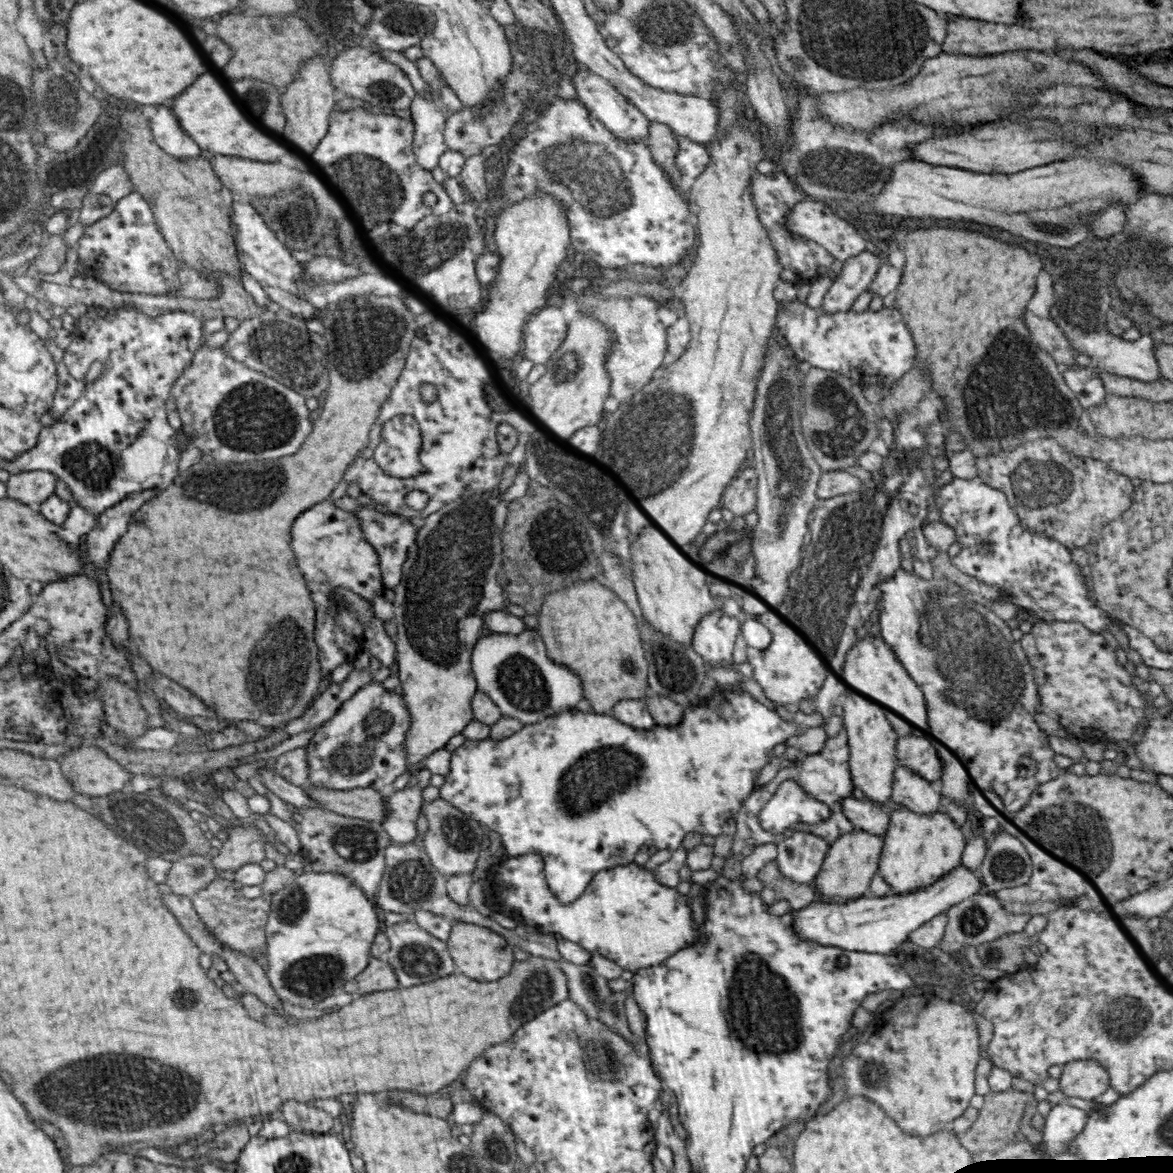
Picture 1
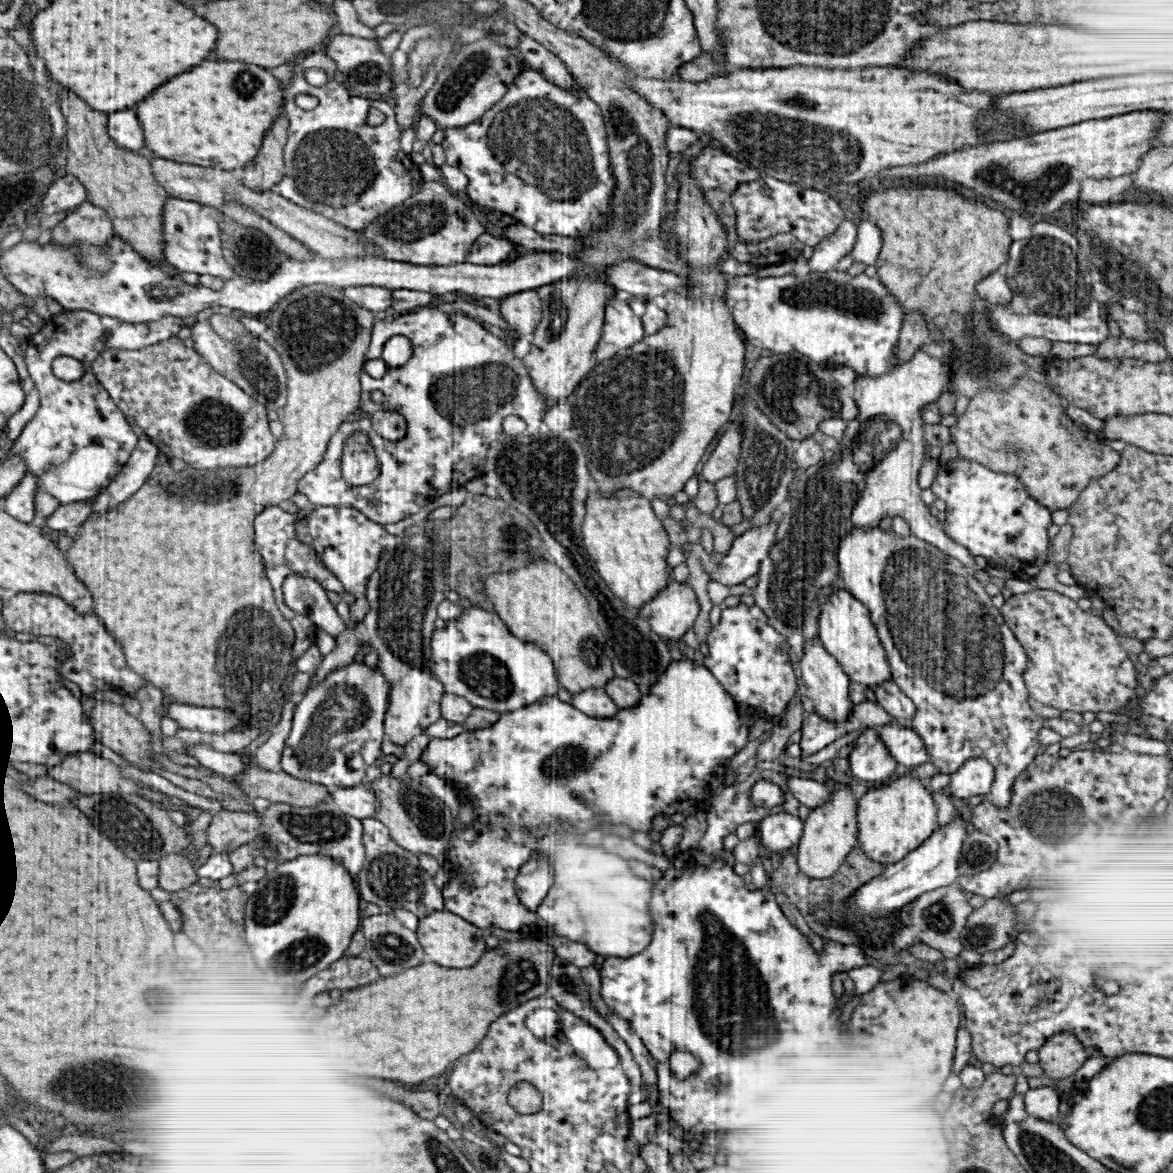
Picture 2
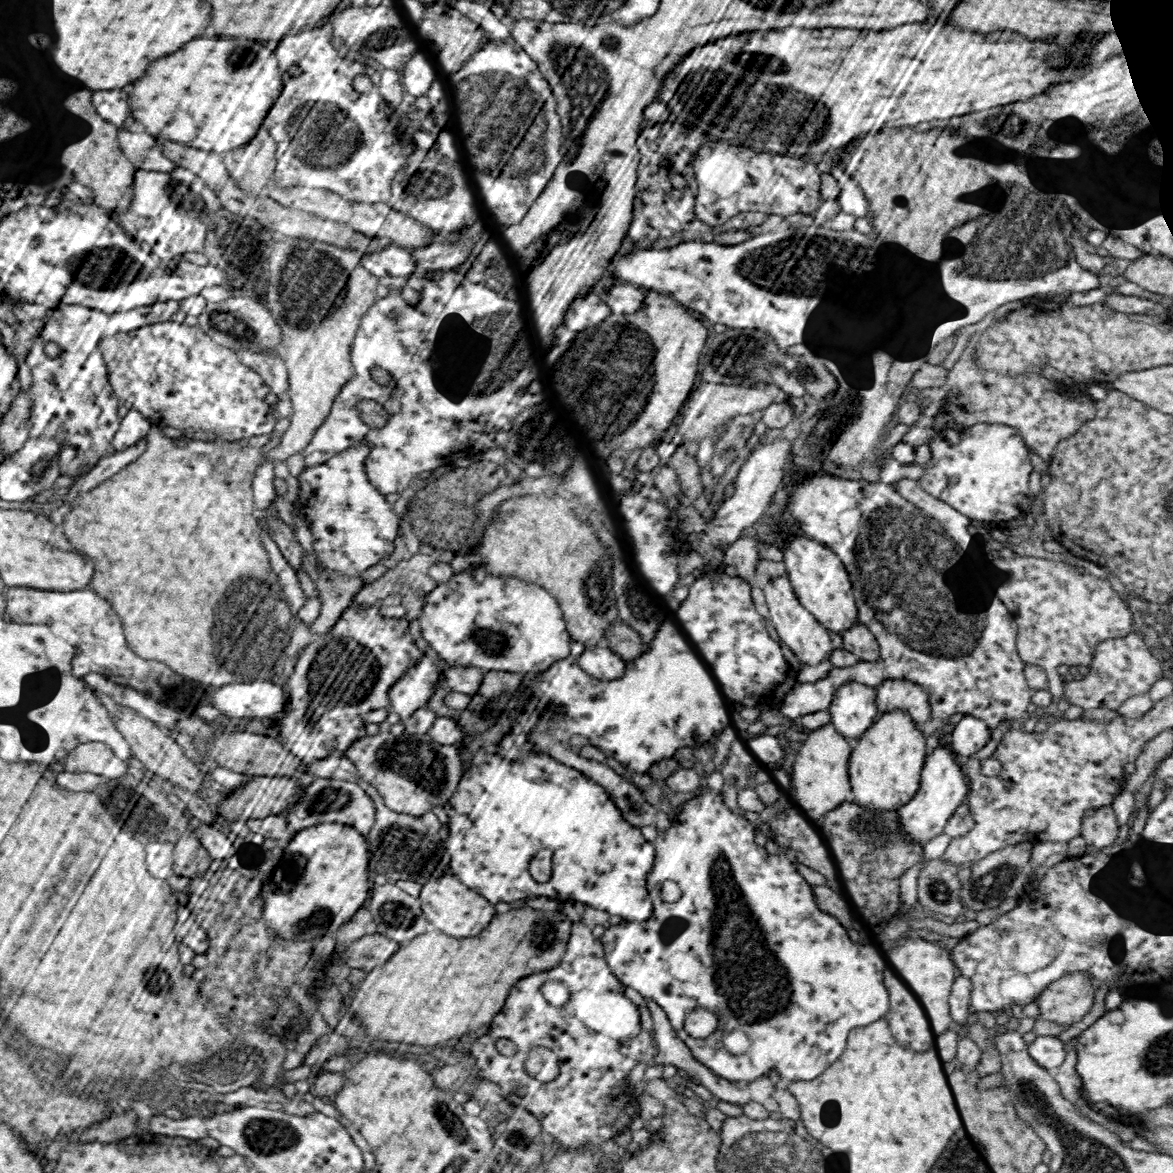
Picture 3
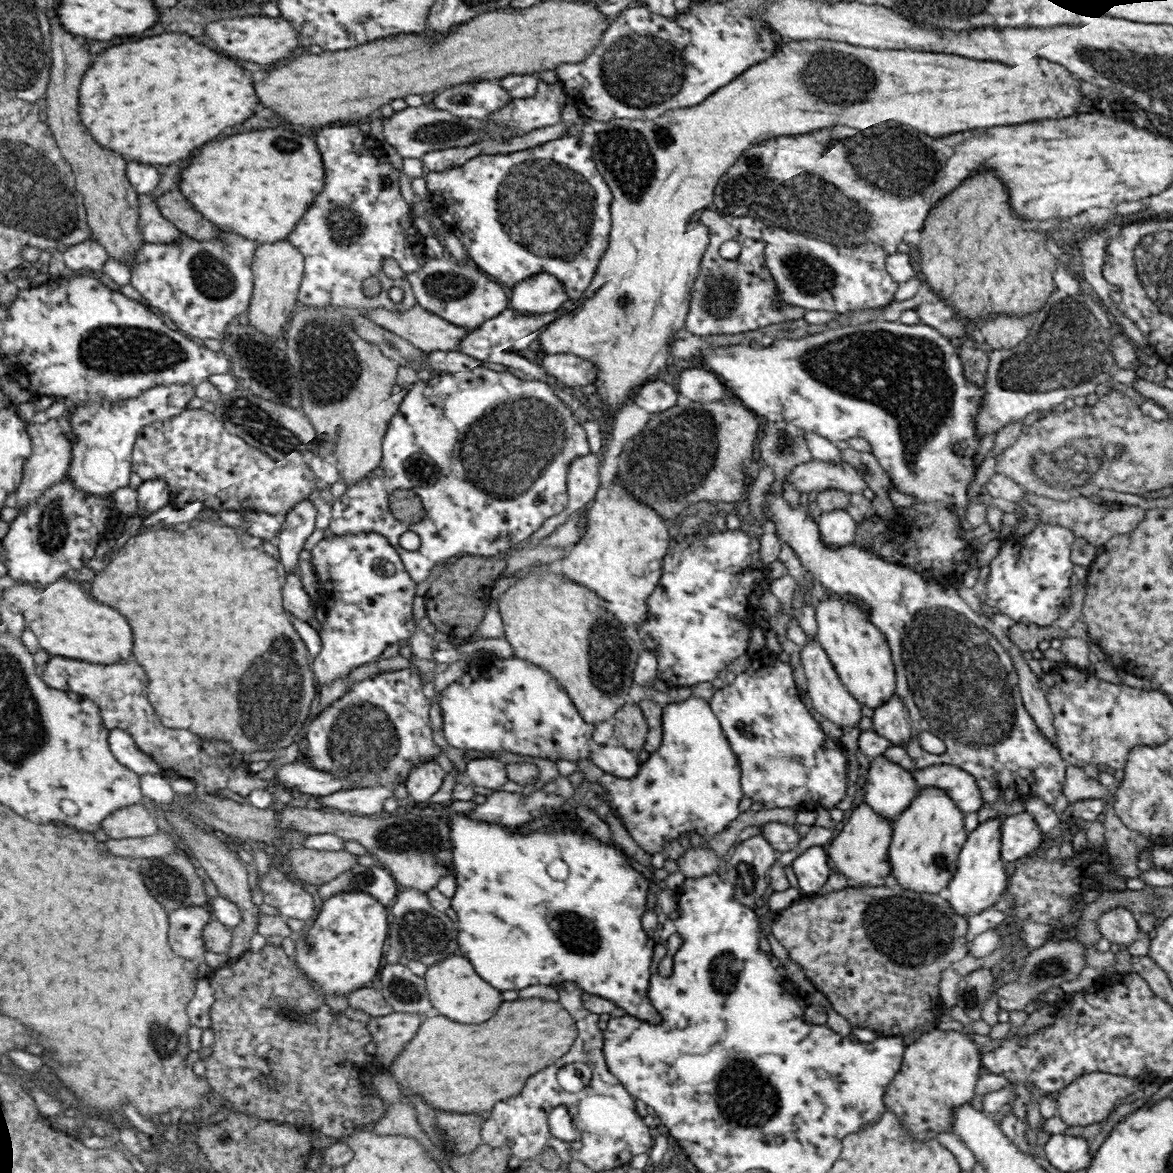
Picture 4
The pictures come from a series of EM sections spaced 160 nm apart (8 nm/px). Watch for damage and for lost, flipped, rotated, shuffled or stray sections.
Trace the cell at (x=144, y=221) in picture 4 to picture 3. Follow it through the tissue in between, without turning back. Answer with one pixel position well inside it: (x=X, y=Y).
(x=144, y=153)

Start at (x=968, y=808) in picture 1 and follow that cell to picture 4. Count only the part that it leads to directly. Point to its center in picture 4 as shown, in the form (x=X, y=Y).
(x=891, y=721)

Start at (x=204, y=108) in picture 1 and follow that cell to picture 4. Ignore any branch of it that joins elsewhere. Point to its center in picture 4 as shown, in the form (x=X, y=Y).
(x=257, y=184)

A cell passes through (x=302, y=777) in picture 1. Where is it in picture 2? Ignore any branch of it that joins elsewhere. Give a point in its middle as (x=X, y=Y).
(x=267, y=756)

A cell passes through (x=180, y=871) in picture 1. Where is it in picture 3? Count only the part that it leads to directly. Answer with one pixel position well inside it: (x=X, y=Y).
(x=191, y=860)

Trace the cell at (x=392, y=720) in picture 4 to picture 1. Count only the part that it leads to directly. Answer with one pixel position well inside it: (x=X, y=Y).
(x=363, y=747)

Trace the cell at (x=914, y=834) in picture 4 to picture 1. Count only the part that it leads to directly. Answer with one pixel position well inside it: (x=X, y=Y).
(x=917, y=848)

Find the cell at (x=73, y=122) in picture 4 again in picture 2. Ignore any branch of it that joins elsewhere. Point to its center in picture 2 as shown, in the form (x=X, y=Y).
(x=122, y=182)

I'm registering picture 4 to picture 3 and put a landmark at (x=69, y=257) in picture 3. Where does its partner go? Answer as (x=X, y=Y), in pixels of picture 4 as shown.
(x=91, y=335)

